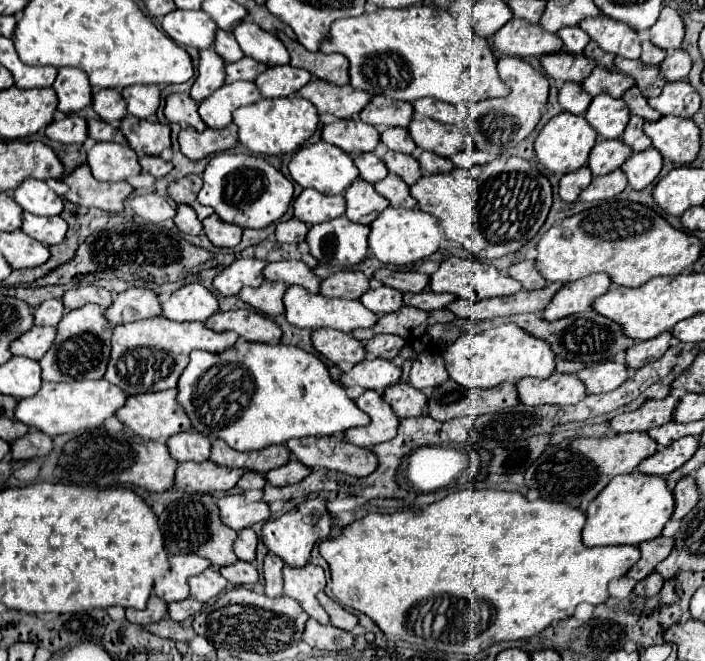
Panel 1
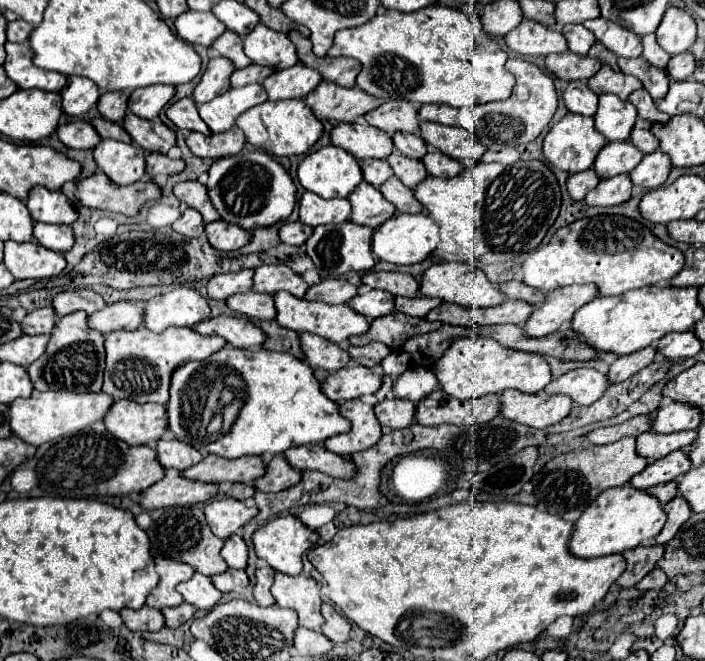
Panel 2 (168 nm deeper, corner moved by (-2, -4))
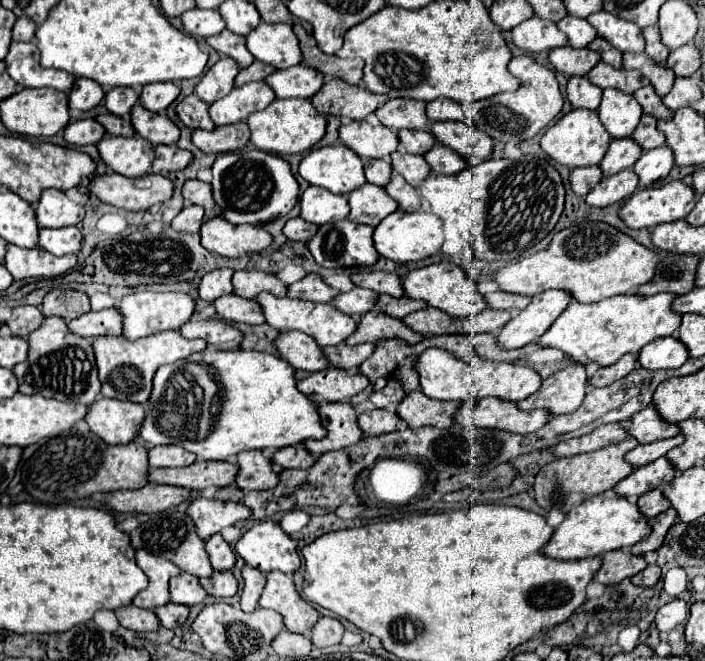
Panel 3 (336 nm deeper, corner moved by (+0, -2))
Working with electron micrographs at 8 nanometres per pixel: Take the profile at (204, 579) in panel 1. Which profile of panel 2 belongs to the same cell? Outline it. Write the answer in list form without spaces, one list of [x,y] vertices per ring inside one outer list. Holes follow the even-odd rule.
[[[195,573],[189,581],[179,583],[177,591],[183,595],[185,603],[191,603],[193,607],[207,609],[207,611],[211,607],[215,607],[219,603],[219,599],[221,599],[221,591],[215,589],[211,579],[201,575],[201,573]]]

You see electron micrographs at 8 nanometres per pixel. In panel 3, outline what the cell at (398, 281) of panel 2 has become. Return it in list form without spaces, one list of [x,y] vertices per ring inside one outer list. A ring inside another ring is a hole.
[[[365,271],[365,273],[353,273],[351,281],[357,287],[365,287],[365,289],[373,289],[377,293],[387,293],[393,297],[401,297],[403,285],[401,285],[401,277],[397,273],[387,273],[387,271]]]

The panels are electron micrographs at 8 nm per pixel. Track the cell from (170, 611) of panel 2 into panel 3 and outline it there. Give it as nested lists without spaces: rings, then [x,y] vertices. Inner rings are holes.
[[[167,603],[163,607],[157,607],[155,613],[157,613],[157,617],[159,617],[163,627],[175,629],[175,627],[181,627],[187,621],[189,607],[187,605],[179,605],[179,603]]]

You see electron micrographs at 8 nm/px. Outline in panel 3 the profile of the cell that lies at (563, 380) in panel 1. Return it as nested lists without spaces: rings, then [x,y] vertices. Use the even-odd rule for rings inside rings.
[[[485,397],[479,399],[477,405],[467,411],[467,405],[457,411],[457,423],[461,427],[497,427],[509,433],[533,433],[541,429],[547,419],[549,411],[545,409],[533,409],[533,411],[523,411],[519,409],[513,401],[497,399],[497,397]]]

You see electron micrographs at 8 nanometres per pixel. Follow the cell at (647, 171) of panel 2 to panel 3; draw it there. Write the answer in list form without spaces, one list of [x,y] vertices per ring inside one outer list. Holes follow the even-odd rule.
[[[663,145],[663,147],[655,147],[651,151],[645,151],[637,159],[633,171],[639,175],[641,187],[651,187],[651,185],[663,181],[669,175],[671,167],[673,167],[673,151],[669,151],[669,147]]]

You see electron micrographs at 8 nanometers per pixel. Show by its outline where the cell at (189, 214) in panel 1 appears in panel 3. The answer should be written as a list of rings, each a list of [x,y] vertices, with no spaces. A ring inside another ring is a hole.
[[[187,205],[181,209],[181,213],[173,219],[171,227],[175,231],[185,231],[185,233],[199,233],[199,227],[203,223],[203,207],[199,205]]]

